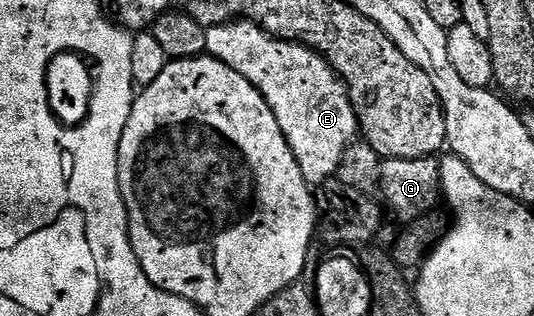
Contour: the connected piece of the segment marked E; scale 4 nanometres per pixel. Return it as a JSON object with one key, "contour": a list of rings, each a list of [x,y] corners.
{"contour":[[[238,19],[228,25],[211,25],[205,34],[205,53],[227,63],[231,71],[239,71],[267,99],[267,107],[279,119],[279,131],[283,131],[303,179],[311,187],[320,187],[336,178],[344,152],[359,137],[357,116],[341,76],[314,49],[272,37],[253,21]]]}

